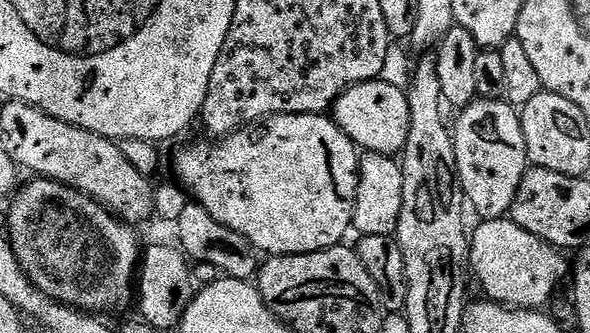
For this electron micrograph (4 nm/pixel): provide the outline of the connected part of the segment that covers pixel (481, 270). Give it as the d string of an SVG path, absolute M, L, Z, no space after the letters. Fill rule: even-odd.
M506 217L492 218L478 223L476 230L472 229L469 234L469 270L479 281L479 286L484 290L490 301L497 302L501 306L514 308L516 310L539 310L555 294L559 281L568 277L569 262L556 247L542 242L537 236L525 232L517 223L508 220Z

